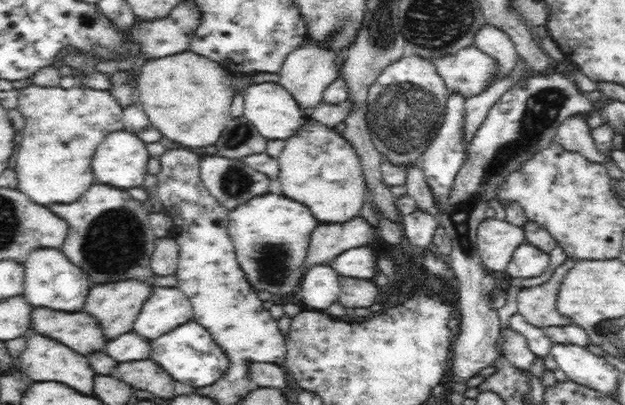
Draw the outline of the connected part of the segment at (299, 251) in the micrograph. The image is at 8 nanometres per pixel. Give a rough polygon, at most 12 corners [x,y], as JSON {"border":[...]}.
{"border":[[269,192],[230,210],[227,233],[256,291],[297,293],[309,208]]}

